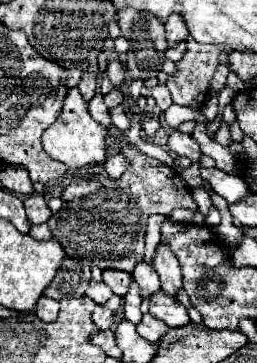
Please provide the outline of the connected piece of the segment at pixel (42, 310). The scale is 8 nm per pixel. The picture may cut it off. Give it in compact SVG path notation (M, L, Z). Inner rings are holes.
M41 298L37 302L37 310L35 314L43 320L43 322L55 322L57 320L57 314L59 314L59 300L53 300L53 298Z

